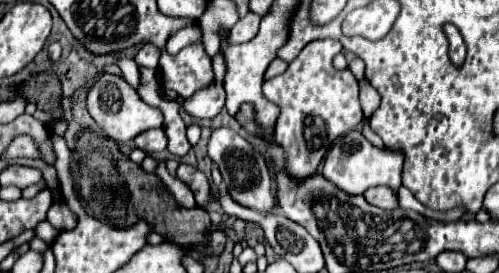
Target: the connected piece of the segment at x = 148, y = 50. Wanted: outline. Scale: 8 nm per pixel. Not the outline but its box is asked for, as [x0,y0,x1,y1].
[135,44,161,68]

